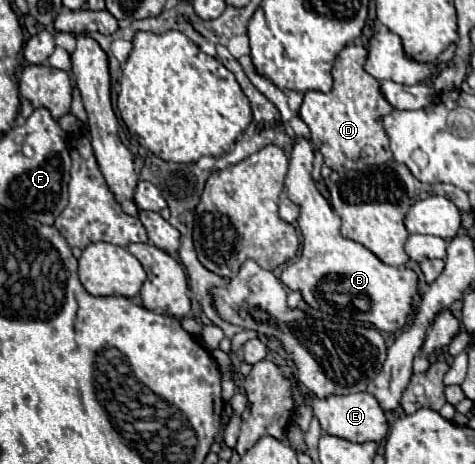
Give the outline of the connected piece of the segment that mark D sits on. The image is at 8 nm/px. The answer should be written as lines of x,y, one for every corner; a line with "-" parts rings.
346,45
334,59
332,91
304,93
300,119
310,129
310,141
314,149
322,153
324,163
332,171
344,171
346,157
350,161
348,169
364,169
368,165
380,165
392,159
388,135
382,127
382,119
392,111
392,105
380,95
378,81
364,71
364,59
366,49
362,45

